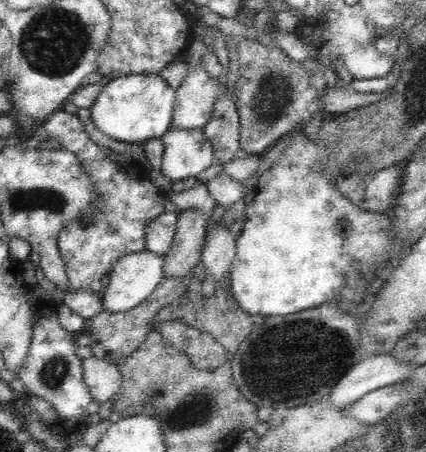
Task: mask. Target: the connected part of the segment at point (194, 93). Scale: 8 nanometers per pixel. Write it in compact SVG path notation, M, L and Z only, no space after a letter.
M193 37L189 43L189 52L195 65L189 69L189 75L175 90L175 106L171 129L176 131L203 130L211 119L219 86L215 79L201 69L201 57L207 53L209 46Z

